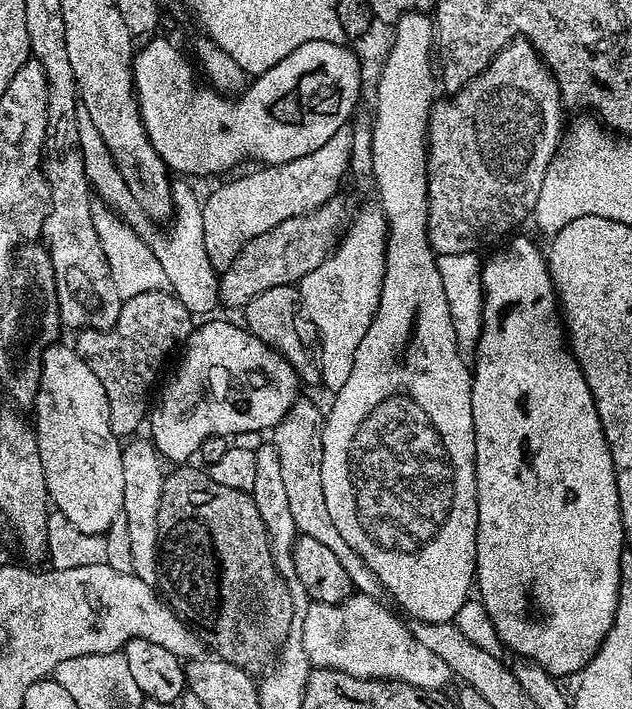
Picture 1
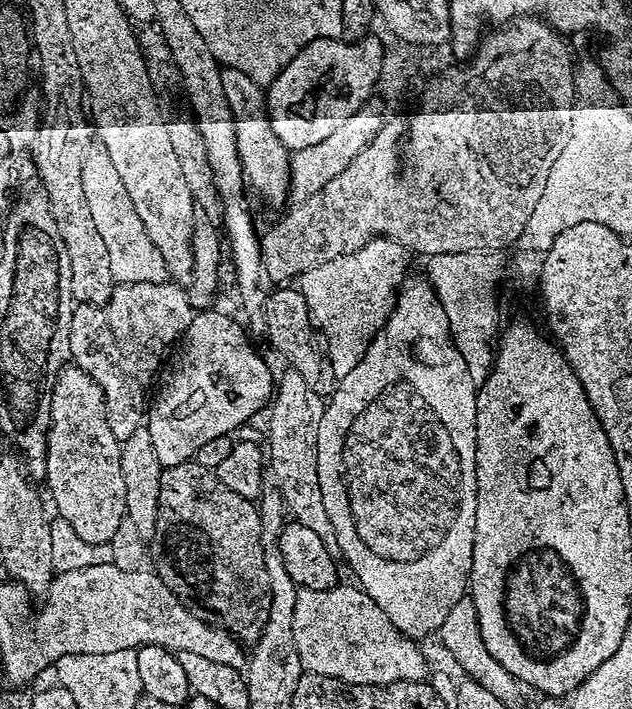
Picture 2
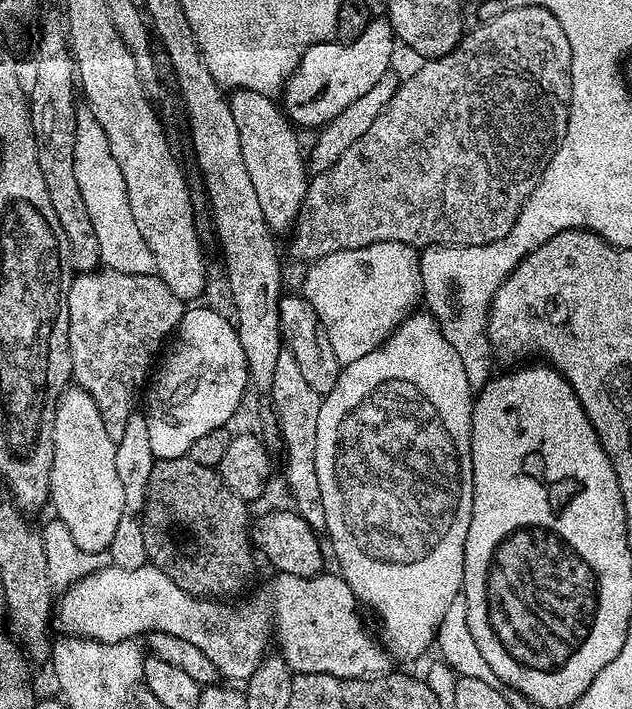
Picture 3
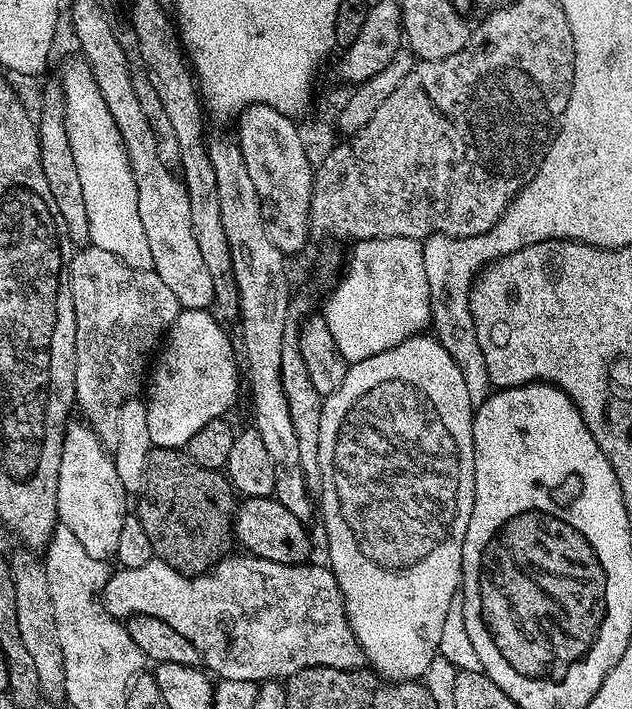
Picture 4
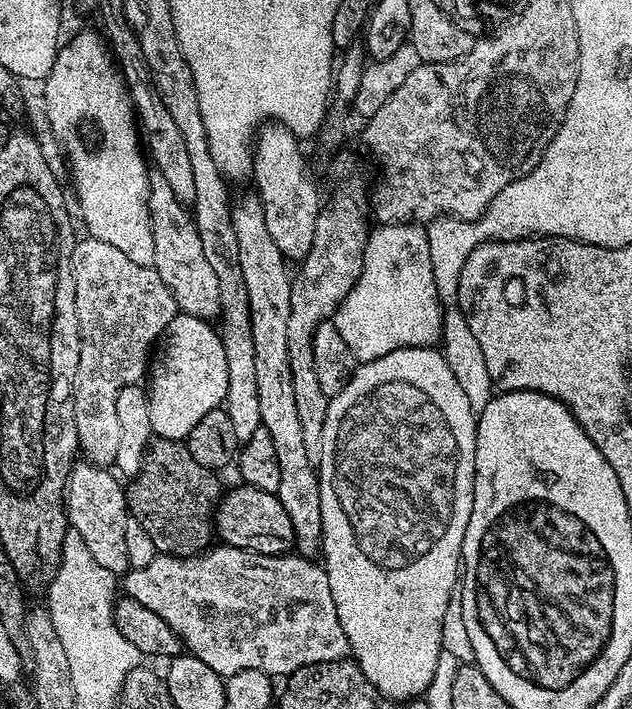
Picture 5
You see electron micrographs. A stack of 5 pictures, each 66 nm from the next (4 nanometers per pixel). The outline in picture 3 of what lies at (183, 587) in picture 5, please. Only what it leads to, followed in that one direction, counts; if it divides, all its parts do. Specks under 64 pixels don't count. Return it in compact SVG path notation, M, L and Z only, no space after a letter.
M151 563L142 565L138 570L122 570L121 568L113 568L111 566L100 568L97 572L92 572L86 578L82 578L78 582L74 582L69 588L63 589L61 598L54 608L54 624L61 629L61 633L69 636L83 636L90 640L97 640L98 642L118 642L119 640L131 640L133 638L143 637L149 632L165 632L166 634L178 634L178 638L186 638L190 642L194 642L194 646L198 646L198 650L202 650L202 654L206 654L206 658L210 658L210 662L214 662L217 673L221 677L229 676L229 681L232 682L246 682L254 674L254 670L258 670L260 661L264 659L268 648L268 635L271 634L272 628L276 631L276 640L280 643L278 648L279 655L283 656L288 667L292 669L293 673L299 674L305 672L306 674L334 674L334 678L354 678L355 680L362 680L369 676L378 676L381 674L388 674L393 671L392 663L393 657L386 651L383 643L375 644L372 641L372 636L368 633L368 628L364 625L364 620L360 617L362 611L361 605L358 603L356 596L350 590L350 586L346 586L346 582L339 576L339 574L330 574L331 571L325 570L319 576L295 576L294 574L286 574L281 572L273 575L272 585L269 588L260 588L252 597L249 598L245 604L240 604L235 608L232 604L224 604L223 599L220 598L201 598L199 596L192 596L186 590L182 590L174 582L170 582L170 578L166 578L166 574L162 574L162 570L152 567Z

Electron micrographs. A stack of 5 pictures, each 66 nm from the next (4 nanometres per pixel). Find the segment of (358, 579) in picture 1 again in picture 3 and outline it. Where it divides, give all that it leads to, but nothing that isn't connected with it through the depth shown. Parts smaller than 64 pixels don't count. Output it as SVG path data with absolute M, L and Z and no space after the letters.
M283 350L278 354L274 365L274 376L270 387L272 404L276 407L274 419L282 441L282 448L288 451L288 465L284 468L284 480L288 483L288 492L292 495L294 511L312 528L323 530L326 518L318 490L318 470L314 462L316 453L316 435L318 434L318 410L321 393L315 392L306 378L302 378L302 369L294 362L294 354Z

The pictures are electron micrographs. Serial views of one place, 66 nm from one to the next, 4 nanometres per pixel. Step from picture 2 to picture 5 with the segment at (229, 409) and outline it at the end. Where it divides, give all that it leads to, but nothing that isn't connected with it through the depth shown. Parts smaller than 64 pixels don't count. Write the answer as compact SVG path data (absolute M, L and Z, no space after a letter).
M177 314L170 326L164 328L164 334L158 341L154 359L150 364L150 375L146 380L153 437L161 436L167 440L183 441L190 434L190 430L198 426L198 421L203 416L223 405L227 385L226 350L222 350L219 331L209 321Z

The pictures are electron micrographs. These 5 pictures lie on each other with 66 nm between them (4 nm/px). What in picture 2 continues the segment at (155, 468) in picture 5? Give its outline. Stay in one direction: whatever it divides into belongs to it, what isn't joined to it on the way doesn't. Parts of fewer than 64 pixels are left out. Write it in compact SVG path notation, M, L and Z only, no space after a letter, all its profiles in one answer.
M195 459L163 469L160 473L158 516L150 541L150 556L156 559L156 575L162 578L165 586L178 599L197 609L205 608L200 610L209 617L217 616L212 618L227 628L237 640L248 646L255 645L268 617L270 578L266 574L259 510L253 501L242 498L242 494L234 494L234 490L229 490L217 478L213 469L196 463Z

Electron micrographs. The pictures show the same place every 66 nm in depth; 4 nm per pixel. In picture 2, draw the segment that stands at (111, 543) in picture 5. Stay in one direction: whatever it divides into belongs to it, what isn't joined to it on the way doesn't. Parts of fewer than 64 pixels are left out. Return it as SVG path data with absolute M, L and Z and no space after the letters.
M65 366L52 388L52 425L44 476L52 491L59 519L70 522L85 542L111 544L118 522L126 519L126 482L122 482L121 441L110 434L101 388L81 368Z

